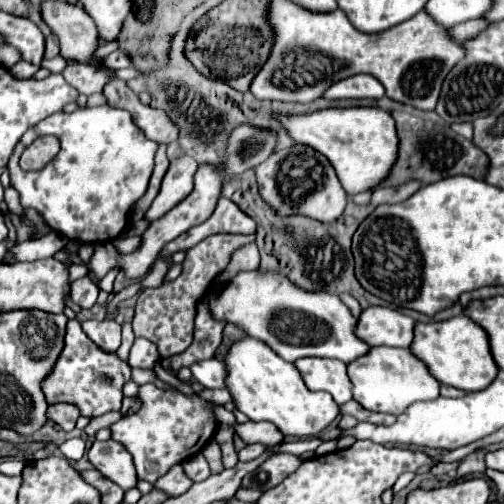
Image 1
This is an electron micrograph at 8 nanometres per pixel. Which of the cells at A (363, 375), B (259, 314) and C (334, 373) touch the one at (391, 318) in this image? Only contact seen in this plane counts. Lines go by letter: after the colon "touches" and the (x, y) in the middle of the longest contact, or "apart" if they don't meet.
A: touches (390, 346)
B: touches (357, 335)
C: apart

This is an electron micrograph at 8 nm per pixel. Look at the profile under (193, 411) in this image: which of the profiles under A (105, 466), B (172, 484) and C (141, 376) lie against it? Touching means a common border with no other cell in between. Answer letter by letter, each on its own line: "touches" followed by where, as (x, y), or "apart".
A: touches (129, 454)
B: touches (167, 472)
C: touches (146, 383)

